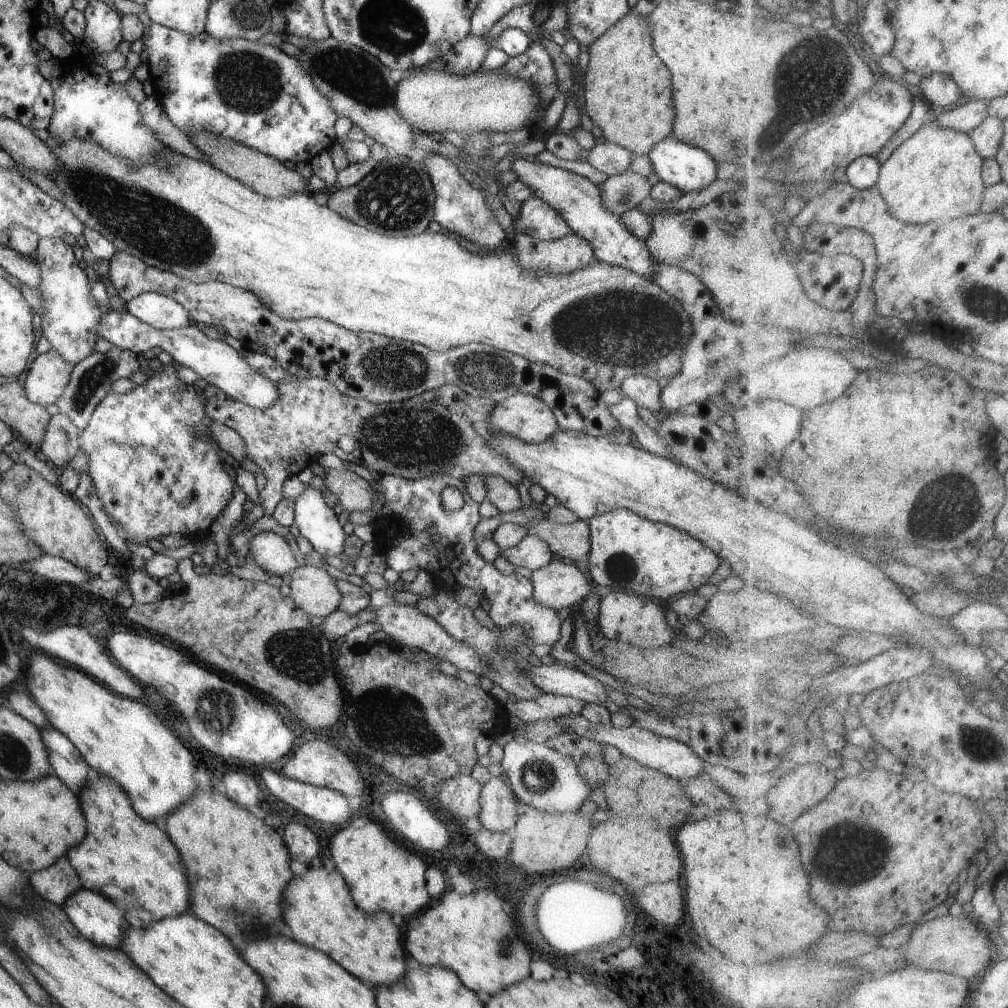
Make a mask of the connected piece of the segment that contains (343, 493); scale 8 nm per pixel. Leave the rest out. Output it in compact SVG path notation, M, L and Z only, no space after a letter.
M326 468L323 474L324 484L331 496L338 498L338 509L361 511L371 509L373 505L373 492L370 482L345 470Z

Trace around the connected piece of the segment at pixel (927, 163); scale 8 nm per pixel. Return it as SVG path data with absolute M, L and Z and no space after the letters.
M929 121L882 165L878 186L891 211L909 223L965 219L979 215L984 204L985 156L971 133Z

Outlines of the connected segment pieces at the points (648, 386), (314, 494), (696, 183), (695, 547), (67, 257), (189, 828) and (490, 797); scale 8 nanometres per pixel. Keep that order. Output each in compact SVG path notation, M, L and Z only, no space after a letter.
M632 375L620 386L624 397L631 398L640 408L648 408L654 414L663 409L662 390L658 381L642 376Z
M307 486L294 502L296 526L300 535L313 546L313 550L323 557L341 554L347 534L338 521L337 508L327 495Z
M672 135L657 142L652 150L647 152L647 155L659 180L673 184L683 193L702 190L714 182L724 171L705 150L679 141Z
M616 509L589 521L591 549L587 554L591 581L612 590L666 600L669 596L696 591L722 566L721 558L699 540L668 525Z
M42 237L31 256L41 268L39 291L43 296L43 336L49 340L50 348L57 350L74 366L94 353L92 348L98 338L95 330L101 313L91 297L91 280L84 273L83 263L76 260L72 247L62 239Z
M198 788L192 798L166 816L166 834L186 858L186 874L190 884L190 910L206 924L224 932L230 942L238 938L260 938L266 934L292 936L282 920L282 890L290 882L290 856L283 838L264 820L244 806L230 802L220 792Z
M491 776L481 788L479 820L484 829L512 833L517 827L518 803L501 776Z

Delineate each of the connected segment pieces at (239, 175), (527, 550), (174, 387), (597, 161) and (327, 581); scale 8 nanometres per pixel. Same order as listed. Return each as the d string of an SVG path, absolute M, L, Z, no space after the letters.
M205 131L195 135L187 135L191 142L200 149L210 160L210 164L220 169L224 174L238 182L242 182L252 190L271 199L283 199L290 195L311 193L308 180L302 177L296 170L287 168L282 162L266 156L266 154L251 149L246 145L234 142L224 137L218 137Z
M530 532L516 546L499 551L499 555L515 567L525 566L532 571L548 566L555 557L544 539Z
M169 363L163 366L161 370L153 371L146 379L146 382L141 385L136 385L128 392L121 394L110 392L97 405L92 413L89 425L81 431L79 436L80 449L88 453L90 458L89 473L92 477L94 486L96 487L98 496L102 501L104 510L108 516L112 516L114 520L124 529L122 535L127 542L144 544L151 538L160 539L161 536L166 536L171 532L178 532L191 542L199 540L201 535L208 536L209 528L216 522L216 519L224 512L226 505L230 502L232 495L235 493L237 484L236 481L227 473L225 464L223 463L219 446L211 437L210 427L213 419L206 412L204 397L202 390L197 389L194 385L184 383L178 378L178 369L174 363Z
M599 138L597 144L589 150L587 161L596 170L613 177L626 172L630 160L634 157L634 154L624 147Z
M306 564L293 570L291 576L290 595L306 614L327 617L339 609L342 595L326 569Z

